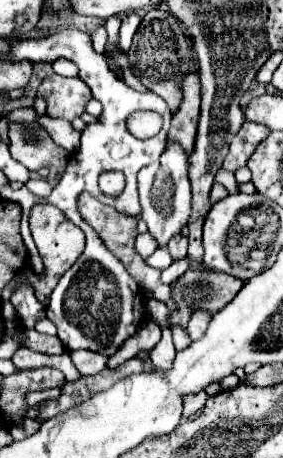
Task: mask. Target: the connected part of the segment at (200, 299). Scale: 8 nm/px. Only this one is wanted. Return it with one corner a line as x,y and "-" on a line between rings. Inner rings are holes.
189,269
185,271
177,281
171,283
171,295
173,301
177,305
175,313
171,313
171,309
167,305
163,305
157,299
149,299
147,303
147,313
149,319
153,323
157,323
159,327
173,327
179,325
185,333
187,333
187,323
191,319
193,307
191,305
199,305
203,307
203,311
207,311
209,315
215,315
217,311
221,311
229,301
233,301
233,297
239,293
239,289
245,285
245,281
239,281
235,277
229,277
227,273
219,273
219,271
207,271
207,269

